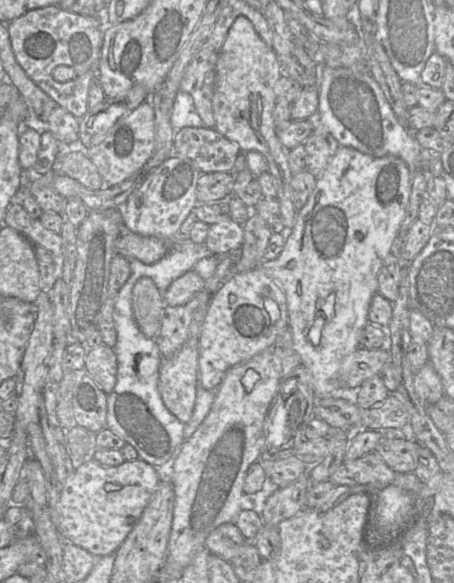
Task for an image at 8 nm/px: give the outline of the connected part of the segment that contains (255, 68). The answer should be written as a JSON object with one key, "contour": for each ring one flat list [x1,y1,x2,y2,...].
{"contour":[[237,17,229,29,216,64,212,98,214,129,238,144,243,152,257,151,264,156,268,172,275,180,283,225,292,230,297,216,291,187,293,173,288,164,289,150,280,143,273,119,275,87,280,77,277,55,273,48,260,38,248,18]]}

